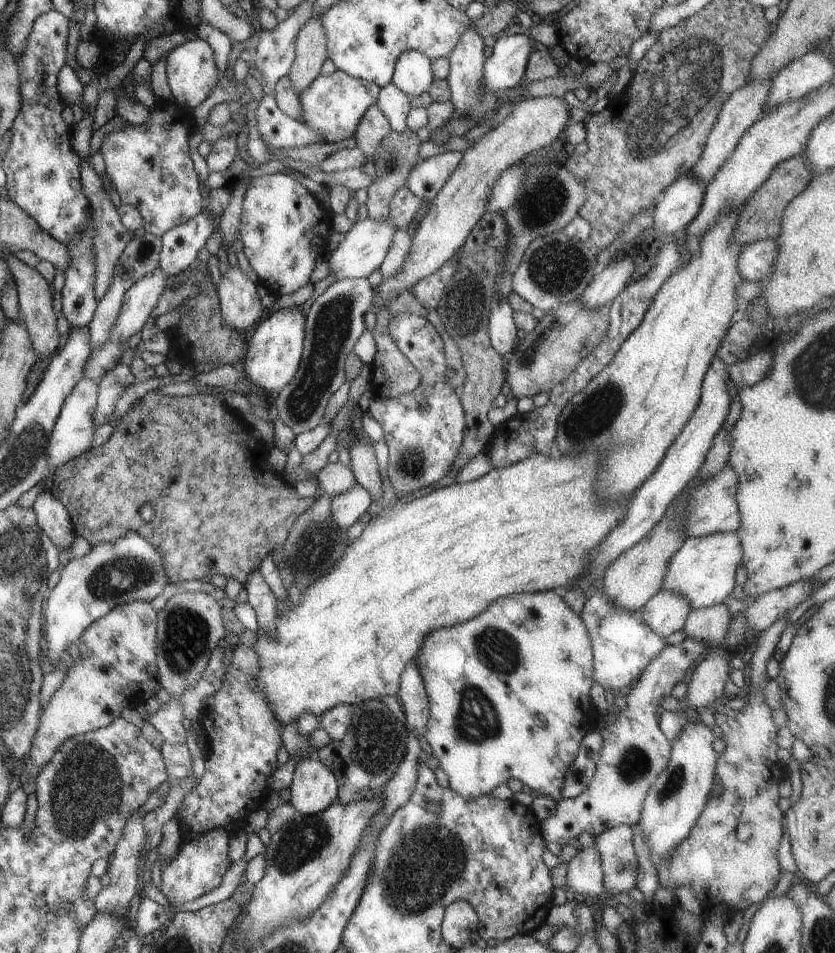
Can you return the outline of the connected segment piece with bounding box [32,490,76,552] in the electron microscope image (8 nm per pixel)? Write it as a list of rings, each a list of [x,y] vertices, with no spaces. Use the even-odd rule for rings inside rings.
[[[44,490],[37,496],[32,508],[37,514],[40,528],[48,535],[48,538],[60,551],[69,550],[70,552],[76,534],[69,512],[66,512],[63,504],[50,492]]]

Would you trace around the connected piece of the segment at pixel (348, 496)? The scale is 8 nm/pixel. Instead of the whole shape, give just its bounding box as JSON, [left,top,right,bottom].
[331,483,372,529]

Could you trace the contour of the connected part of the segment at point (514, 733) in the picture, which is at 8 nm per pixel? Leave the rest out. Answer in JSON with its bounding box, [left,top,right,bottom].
[416,589,598,801]

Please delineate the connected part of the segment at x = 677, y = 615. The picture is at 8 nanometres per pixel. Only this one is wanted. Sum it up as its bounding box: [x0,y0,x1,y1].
[641,589,691,637]

